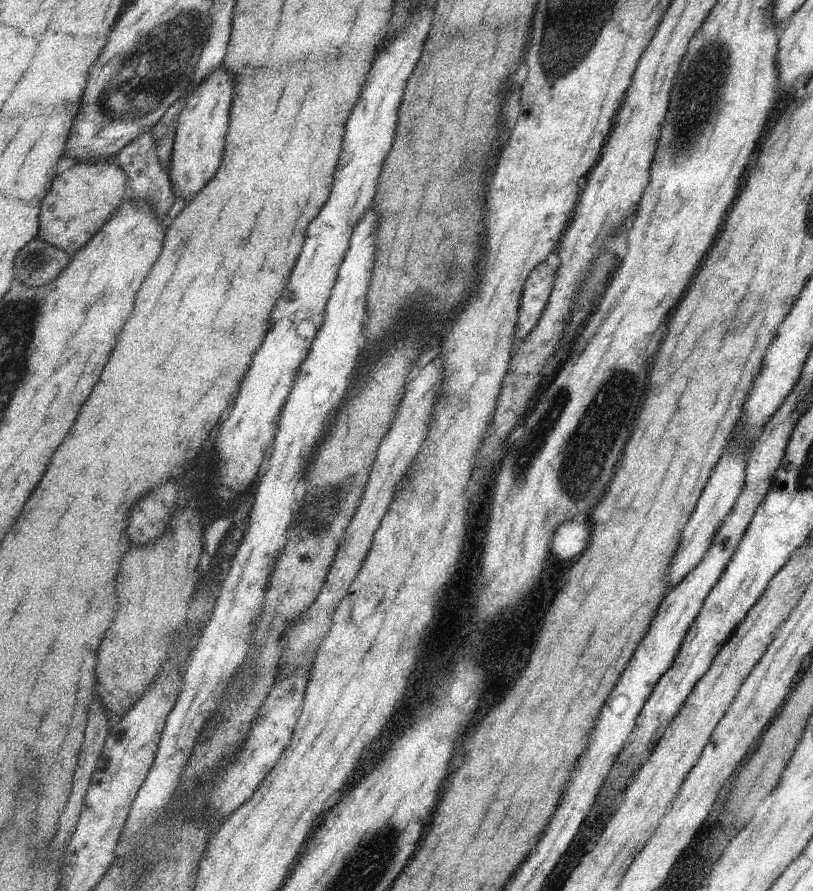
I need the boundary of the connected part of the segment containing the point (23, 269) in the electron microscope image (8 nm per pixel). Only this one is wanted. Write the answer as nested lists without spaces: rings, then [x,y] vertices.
[[[33,240],[17,256],[17,280],[31,286],[45,286],[69,266],[67,252],[43,240]]]

